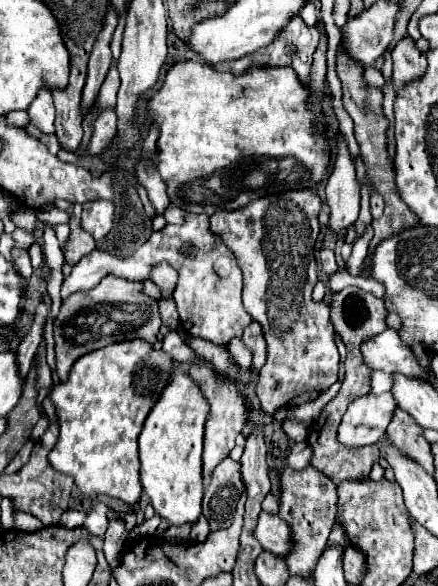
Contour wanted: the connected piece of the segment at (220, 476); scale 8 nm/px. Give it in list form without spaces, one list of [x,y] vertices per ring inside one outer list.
[[[226,457],[212,473],[210,485],[202,499],[202,513],[210,521],[210,529],[224,529],[232,523],[232,513],[240,495],[244,493],[244,481],[240,475],[240,463]]]

